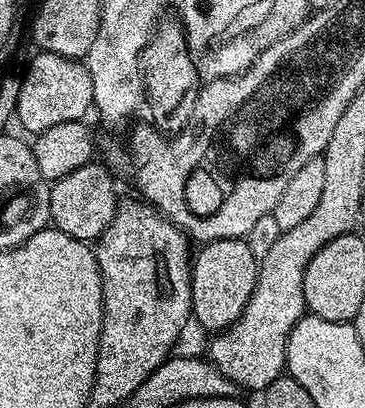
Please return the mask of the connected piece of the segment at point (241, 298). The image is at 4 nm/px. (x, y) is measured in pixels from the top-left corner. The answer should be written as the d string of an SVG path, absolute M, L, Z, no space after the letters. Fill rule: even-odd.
M248 239L211 240L200 245L191 260L192 319L209 331L220 334L234 324L243 314L255 290L259 258L251 250Z

